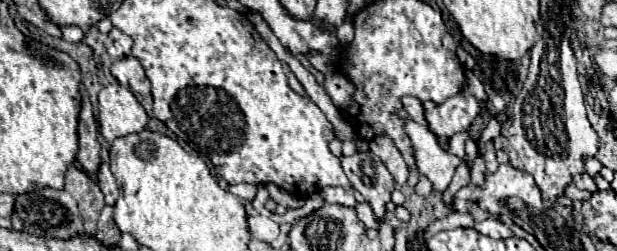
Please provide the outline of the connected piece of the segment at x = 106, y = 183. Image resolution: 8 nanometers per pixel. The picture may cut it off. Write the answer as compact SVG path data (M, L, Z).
M102 163L100 169L98 169L98 185L100 185L102 193L106 195L106 205L114 205L120 193L118 193L118 187L116 187L114 175L110 173L108 163Z

